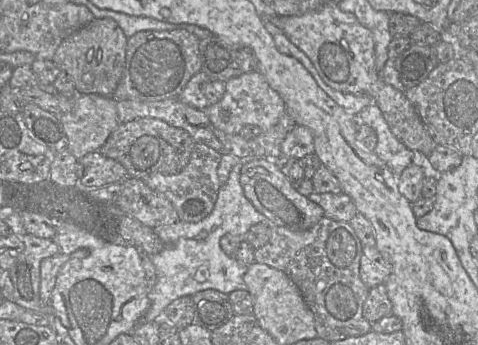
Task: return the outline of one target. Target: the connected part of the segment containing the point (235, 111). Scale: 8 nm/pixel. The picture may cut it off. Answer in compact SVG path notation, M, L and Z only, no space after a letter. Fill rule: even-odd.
M252 71L227 80L226 91L221 100L200 110L205 111L212 124L219 130L239 134L246 125L257 126L262 132L269 130L286 112L286 106L266 78L259 71Z

